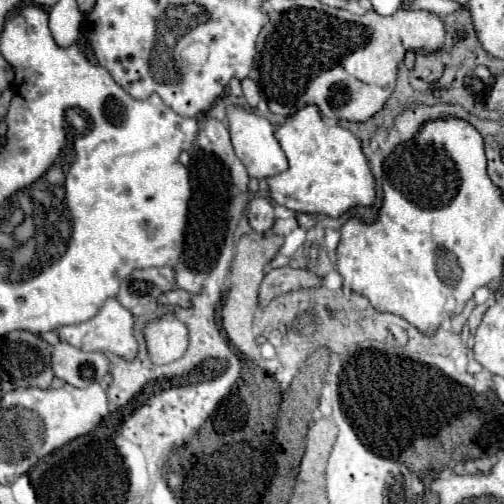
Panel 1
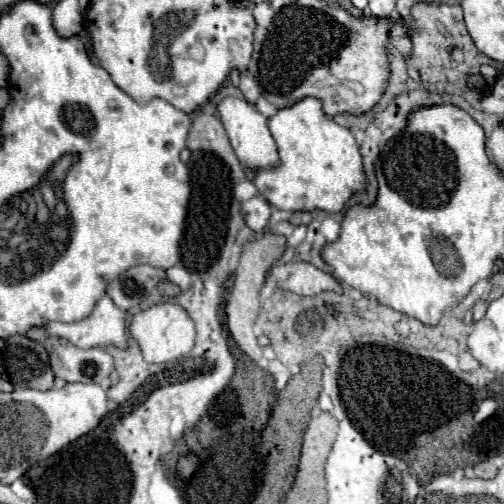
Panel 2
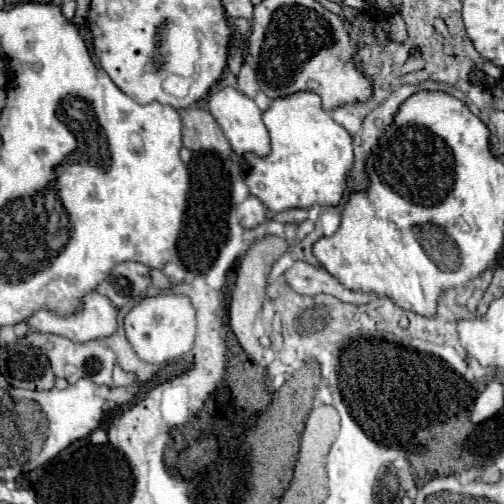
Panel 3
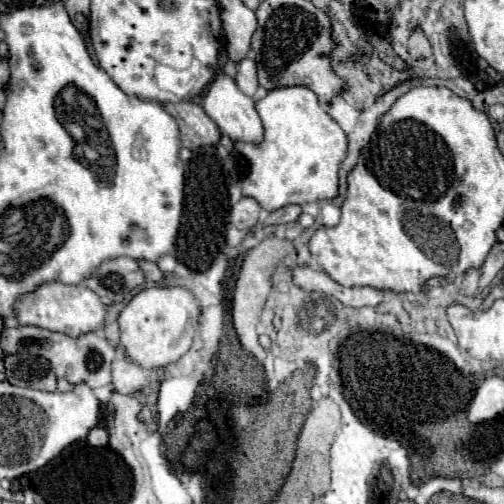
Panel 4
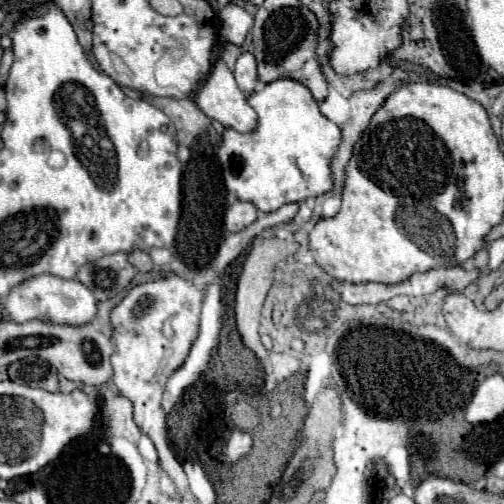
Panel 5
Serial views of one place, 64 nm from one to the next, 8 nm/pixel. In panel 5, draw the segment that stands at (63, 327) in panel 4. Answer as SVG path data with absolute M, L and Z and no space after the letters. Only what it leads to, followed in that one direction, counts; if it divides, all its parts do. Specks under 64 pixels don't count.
M38 274L38 276L32 276L32 278L20 282L16 288L12 288L10 294L4 298L4 308L14 322L28 322L28 320L40 318L44 322L76 326L76 324L94 320L96 298L78 280L64 280L54 274Z

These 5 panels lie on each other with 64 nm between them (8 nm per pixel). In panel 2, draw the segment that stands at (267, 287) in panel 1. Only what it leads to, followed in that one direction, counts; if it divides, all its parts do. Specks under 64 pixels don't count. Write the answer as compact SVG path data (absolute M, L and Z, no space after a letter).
M292 262L286 266L274 266L272 274L276 276L276 282L280 288L290 290L300 296L316 296L326 290L344 294L344 288L332 274L322 272L320 268L308 262Z

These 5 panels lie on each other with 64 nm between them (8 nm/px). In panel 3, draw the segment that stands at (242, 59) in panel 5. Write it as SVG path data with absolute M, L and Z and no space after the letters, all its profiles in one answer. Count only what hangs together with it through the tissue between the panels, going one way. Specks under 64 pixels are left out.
M244 62L242 70L238 74L238 90L244 92L248 98L254 98L258 92L258 82L256 82L256 74L252 72L250 64Z

